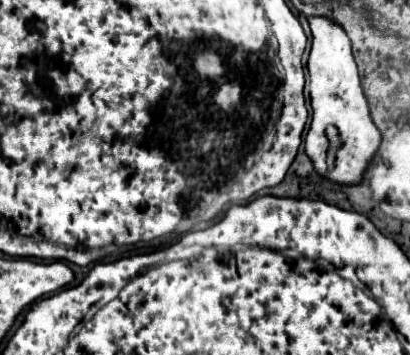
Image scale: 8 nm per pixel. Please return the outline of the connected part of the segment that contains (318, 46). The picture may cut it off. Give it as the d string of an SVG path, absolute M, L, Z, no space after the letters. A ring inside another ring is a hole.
M307 17L313 33L313 45L307 61L309 69L309 91L311 91L311 107L313 107L313 119L309 133L305 137L305 151L309 159L313 161L315 171L337 185L359 185L363 181L363 175L367 167L371 165L375 153L381 145L381 133L371 121L369 105L361 89L361 79L357 73L357 65L351 53L351 41L345 33L345 29L333 19L333 17ZM327 125L341 127L341 135L347 135L347 149L341 151L341 169L327 169L327 149L329 139L325 135Z

